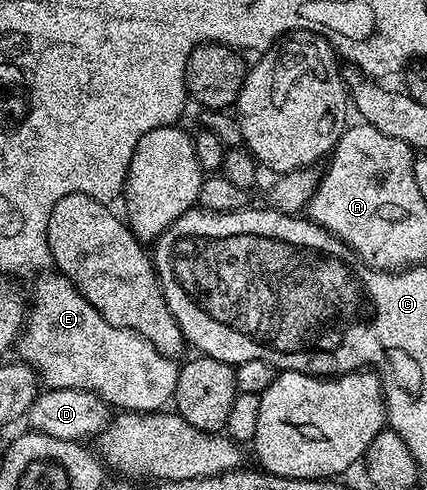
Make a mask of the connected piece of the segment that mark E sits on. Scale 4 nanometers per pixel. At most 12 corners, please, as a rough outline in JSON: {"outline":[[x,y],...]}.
{"outline":[[61,273],[16,344],[47,388],[161,411],[179,364]]}

